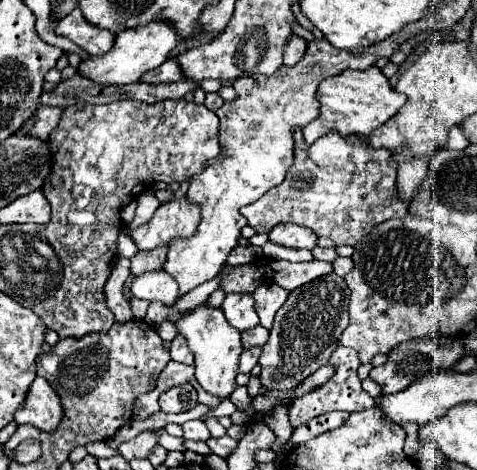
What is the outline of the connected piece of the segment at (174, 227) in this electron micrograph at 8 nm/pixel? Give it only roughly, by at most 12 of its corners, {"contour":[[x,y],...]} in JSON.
{"contour":[[186,197],[162,203],[132,231],[138,249],[192,237],[200,207]]}

